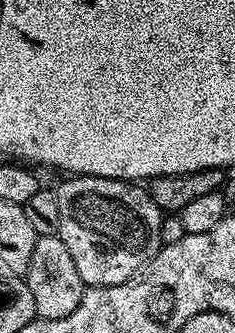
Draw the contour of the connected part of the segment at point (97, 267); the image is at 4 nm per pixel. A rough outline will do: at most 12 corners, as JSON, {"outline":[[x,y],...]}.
{"outline":[[68,176],[59,237],[85,287],[134,277],[159,252],[143,185]]}

